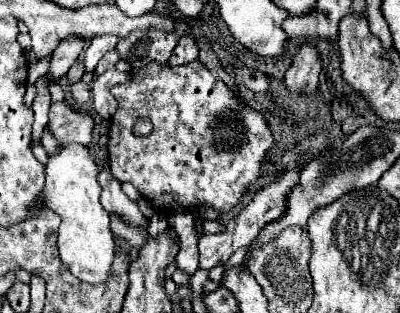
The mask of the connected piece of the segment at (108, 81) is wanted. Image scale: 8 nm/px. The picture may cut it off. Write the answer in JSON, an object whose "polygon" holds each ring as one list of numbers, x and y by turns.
{"polygon":[[107,70,105,74,97,76,93,82,93,106,101,118,111,118,117,110,117,100,111,94,111,88,123,84,131,74,119,70]]}

